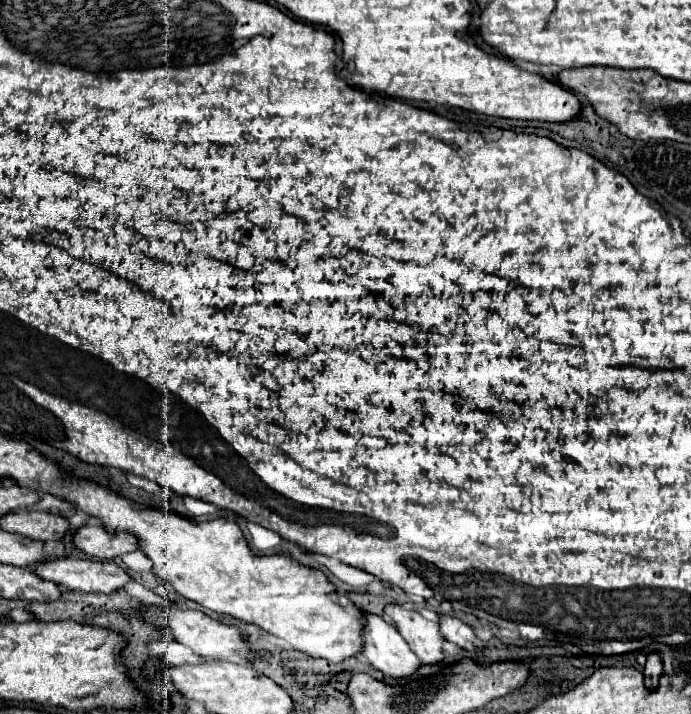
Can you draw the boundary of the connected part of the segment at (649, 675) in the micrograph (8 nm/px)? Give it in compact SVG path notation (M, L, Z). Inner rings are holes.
M651 653L647 657L647 665L643 669L643 677L645 677L645 687L647 689L659 689L659 677L663 675L663 665L657 653Z

